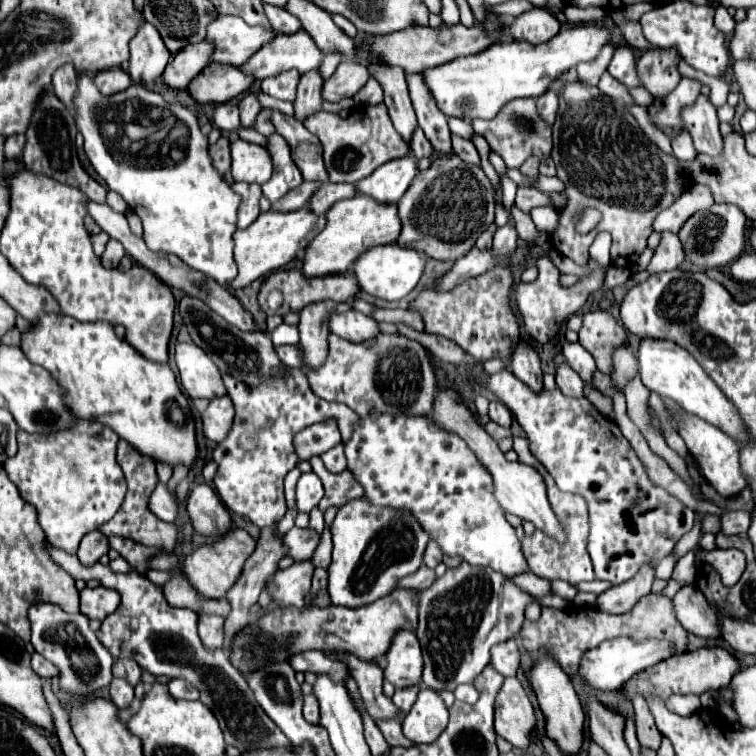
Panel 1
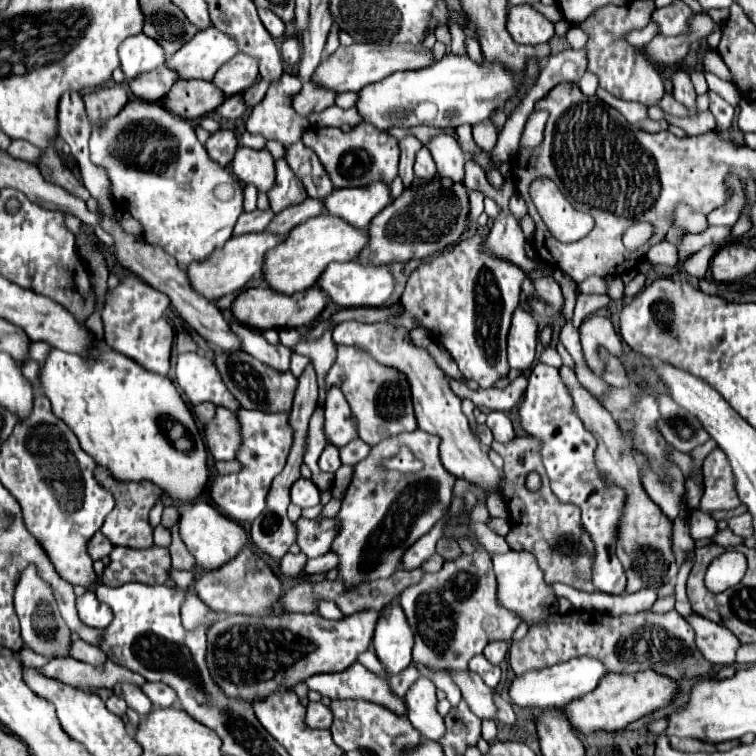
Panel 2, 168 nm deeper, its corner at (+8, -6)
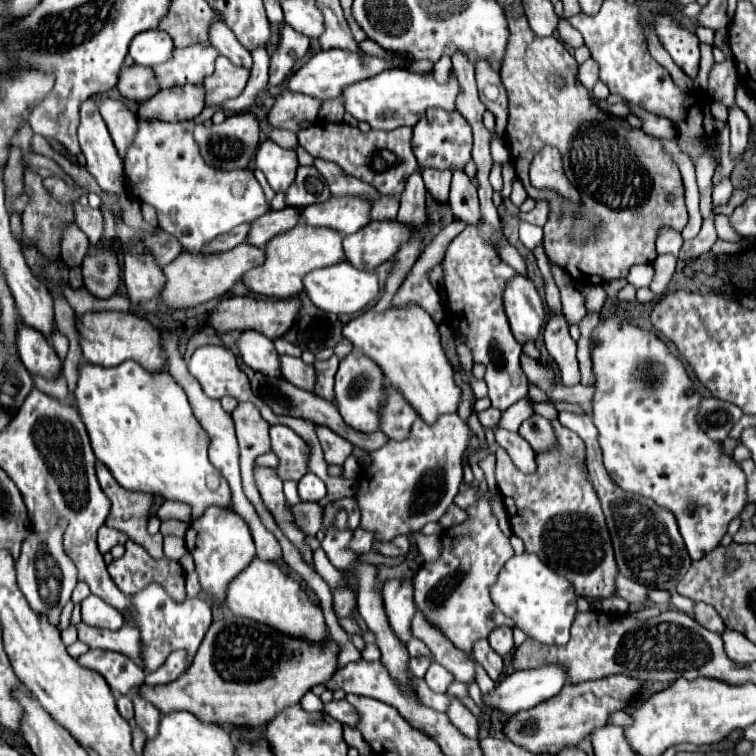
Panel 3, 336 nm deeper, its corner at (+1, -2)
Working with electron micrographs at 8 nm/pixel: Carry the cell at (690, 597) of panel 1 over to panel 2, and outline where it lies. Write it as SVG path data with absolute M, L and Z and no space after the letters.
M698 614L688 616L686 620L696 630L696 646L706 660L722 666L730 666L736 662L736 650L740 648L740 640L726 626L710 622Z

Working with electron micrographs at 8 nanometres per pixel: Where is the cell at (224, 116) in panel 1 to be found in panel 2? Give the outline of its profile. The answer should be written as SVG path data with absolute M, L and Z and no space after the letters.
M236 94L236 96L228 96L222 106L218 110L214 110L218 116L222 118L230 118L230 120L236 120L240 116L244 116L248 110L246 102L244 102L244 96L242 94Z

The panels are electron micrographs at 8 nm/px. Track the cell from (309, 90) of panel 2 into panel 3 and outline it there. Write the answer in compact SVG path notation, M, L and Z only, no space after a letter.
M283 90L283 94L275 100L271 112L267 114L269 124L277 128L289 128L293 132L299 130L301 120L317 120L317 112L321 108L321 100L297 94L291 90Z

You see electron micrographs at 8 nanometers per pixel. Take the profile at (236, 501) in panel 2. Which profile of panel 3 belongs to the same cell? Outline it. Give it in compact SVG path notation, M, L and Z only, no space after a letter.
M273 424L269 428L269 436L271 436L271 452L279 458L279 466L275 470L277 476L281 480L297 482L307 472L309 458L307 442L283 424Z

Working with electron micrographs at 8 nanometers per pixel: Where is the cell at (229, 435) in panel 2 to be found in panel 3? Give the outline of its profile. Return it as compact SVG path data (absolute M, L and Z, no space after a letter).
M249 402L239 404L231 412L231 416L235 422L239 450L241 450L241 478L243 478L245 496L253 502L263 526L271 534L277 534L277 532L281 532L281 528L275 524L275 518L271 518L271 512L263 504L263 500L255 488L255 480L253 480L253 460L257 456L269 452L269 434L267 434L269 422L265 422L261 418L259 410Z

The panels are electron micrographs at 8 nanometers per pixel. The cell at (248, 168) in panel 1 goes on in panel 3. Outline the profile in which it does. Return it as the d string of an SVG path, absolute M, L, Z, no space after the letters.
M265 140L257 146L255 168L265 174L275 192L285 192L287 186L291 186L297 166L295 150L285 150L271 140Z

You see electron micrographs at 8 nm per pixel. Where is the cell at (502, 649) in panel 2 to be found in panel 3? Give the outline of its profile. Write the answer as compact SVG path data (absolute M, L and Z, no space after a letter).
M501 626L497 630L493 630L489 634L489 644L491 648L499 654L499 656L505 656L507 652L513 650L513 630L507 628L507 626Z

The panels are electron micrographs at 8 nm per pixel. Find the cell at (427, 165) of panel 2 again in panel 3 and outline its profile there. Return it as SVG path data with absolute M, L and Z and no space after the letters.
M423 168L423 182L425 182L427 190L429 190L439 202L447 202L449 184L451 184L451 170Z

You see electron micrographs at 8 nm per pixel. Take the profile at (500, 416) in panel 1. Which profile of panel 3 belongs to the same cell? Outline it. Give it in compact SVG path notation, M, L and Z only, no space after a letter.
M505 428L495 430L495 440L499 446L503 446L511 460L515 462L515 466L523 472L531 472L535 470L535 452L533 448L525 442L525 438L519 436L519 432L509 432Z

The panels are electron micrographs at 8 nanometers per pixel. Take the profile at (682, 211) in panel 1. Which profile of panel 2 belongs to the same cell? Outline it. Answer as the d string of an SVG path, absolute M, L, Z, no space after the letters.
M678 206L674 224L686 228L688 232L696 232L696 234L700 234L700 232L704 232L708 228L706 216L698 214L698 212L692 212L688 206Z

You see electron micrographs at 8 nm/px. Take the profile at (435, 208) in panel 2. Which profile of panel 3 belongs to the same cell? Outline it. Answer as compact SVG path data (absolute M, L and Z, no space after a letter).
M373 220L359 232L345 236L345 256L359 270L375 270L379 264L391 260L403 242L411 238L411 230L399 220Z

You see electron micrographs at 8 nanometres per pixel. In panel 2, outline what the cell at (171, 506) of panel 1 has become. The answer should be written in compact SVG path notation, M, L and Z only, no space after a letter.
M156 526L156 528L154 528L154 544L156 544L156 546L164 546L164 548L168 548L170 542L172 542L170 532L168 532L166 528L162 528L162 526Z

